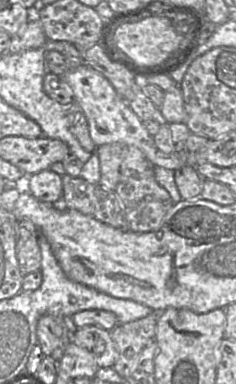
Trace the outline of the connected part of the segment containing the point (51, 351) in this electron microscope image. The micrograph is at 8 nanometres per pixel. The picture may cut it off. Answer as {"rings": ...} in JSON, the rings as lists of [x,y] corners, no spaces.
{"rings":[[[52,315],[41,316],[37,323],[36,335],[44,357],[52,357],[59,364],[75,330],[70,319]]]}

